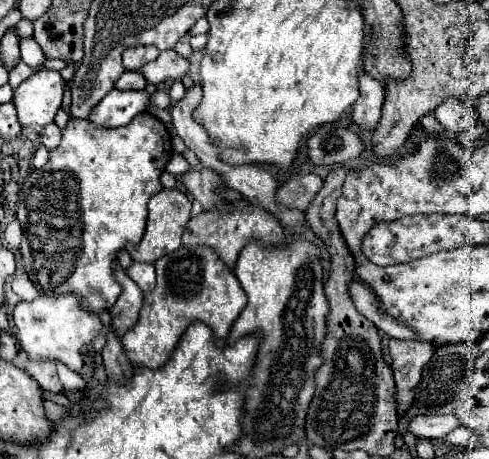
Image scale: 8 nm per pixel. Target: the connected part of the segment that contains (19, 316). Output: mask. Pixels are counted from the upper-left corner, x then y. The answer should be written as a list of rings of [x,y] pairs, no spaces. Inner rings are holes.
[[[75,294],[39,296],[31,302],[19,302],[13,308],[13,326],[17,328],[17,346],[29,360],[57,360],[75,372],[83,366],[81,348],[91,344],[103,328],[99,316],[83,310]]]

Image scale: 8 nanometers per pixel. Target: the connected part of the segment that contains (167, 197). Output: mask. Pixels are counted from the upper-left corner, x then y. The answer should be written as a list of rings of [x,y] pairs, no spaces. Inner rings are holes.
[[[163,188],[159,194],[155,194],[149,200],[149,218],[147,218],[147,230],[145,236],[137,246],[127,246],[127,252],[135,262],[155,262],[161,256],[177,250],[181,246],[181,234],[185,230],[185,224],[191,218],[191,200],[185,192],[173,188]]]

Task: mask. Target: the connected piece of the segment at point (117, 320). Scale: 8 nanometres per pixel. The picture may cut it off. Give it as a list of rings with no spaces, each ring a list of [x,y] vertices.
[[[115,264],[115,278],[123,286],[123,294],[117,298],[115,306],[111,308],[111,326],[115,328],[117,338],[123,338],[123,334],[137,322],[139,312],[143,308],[143,292],[139,286],[121,270],[119,264]]]

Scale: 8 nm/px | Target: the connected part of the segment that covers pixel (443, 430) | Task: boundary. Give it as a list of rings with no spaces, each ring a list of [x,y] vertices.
[[[455,414],[447,416],[417,416],[409,422],[407,430],[417,438],[441,438],[457,428],[461,422]]]

